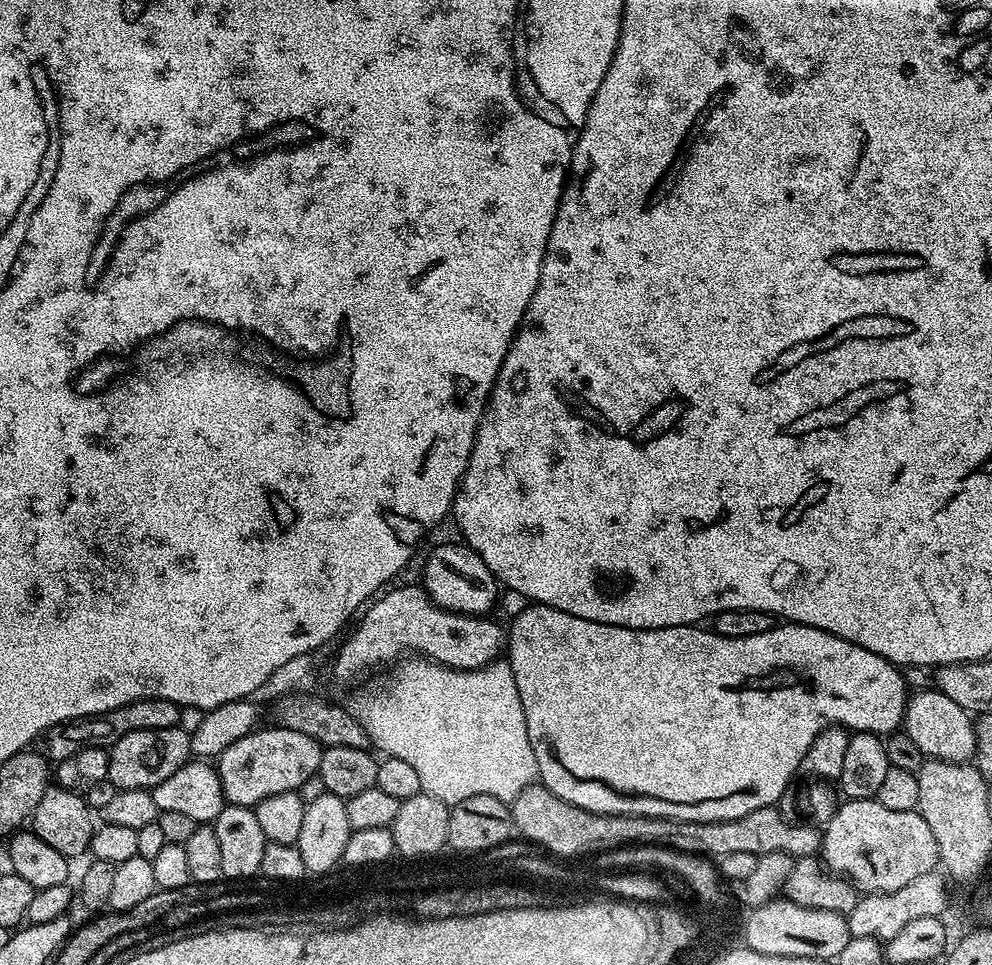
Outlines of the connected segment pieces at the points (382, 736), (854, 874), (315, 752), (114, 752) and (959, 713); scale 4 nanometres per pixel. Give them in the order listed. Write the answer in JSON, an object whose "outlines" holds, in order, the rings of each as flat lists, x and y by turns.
{"outlines":[[[404,658,391,665,392,677,384,680,380,688,368,688,360,692,350,703,352,716,366,730,369,741,381,748,384,756,402,758,402,762,412,767,418,774,421,793,433,796,449,806,462,802,462,798,470,798,474,794,490,794,490,798,498,798,505,802,511,802,522,794,537,779,536,759,534,750,530,746,530,738,526,734,526,714,522,710,522,698,518,698,518,686,514,683,512,667,507,659,497,658,491,664,481,668,447,668,444,664,433,664,427,658]],[[875,798,845,799,837,807,823,827,820,856,829,871,846,877,866,894,898,890,933,871,940,860,936,839,919,811,889,810]],[[261,727,246,738,238,738,238,742,226,746,215,761,227,803,252,808,271,796,299,790,306,778,319,773,322,746,317,740,298,734,298,730,271,727]],[[179,725,164,730,134,730,109,747,108,780,117,791,151,790,159,782,189,763,192,756,192,738]],[[932,686,909,698,904,708,904,732,924,758,962,764,976,755,976,725,973,717,962,706,958,706,958,702,946,698,946,694]]]}

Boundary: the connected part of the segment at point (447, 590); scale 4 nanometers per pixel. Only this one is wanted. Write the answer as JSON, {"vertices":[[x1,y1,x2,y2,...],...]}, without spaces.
{"vertices":[[463,542,440,544,428,556,424,564,422,587,435,604,451,612,464,612,467,616,482,616,491,613,496,604,498,581,482,562,482,558]]}

